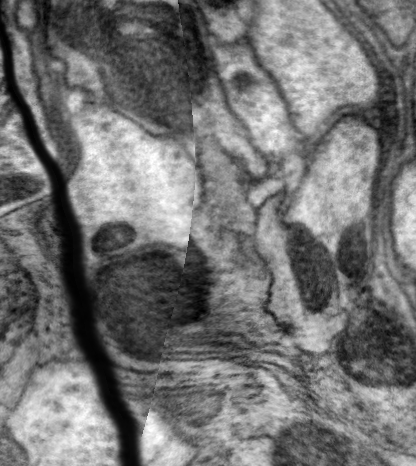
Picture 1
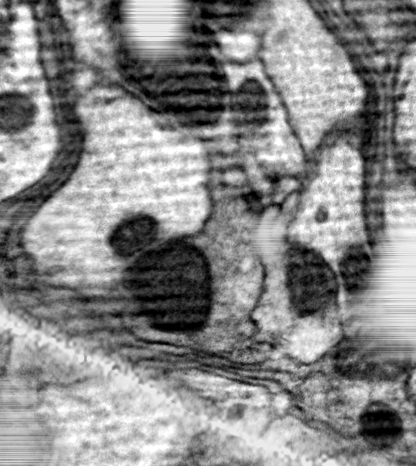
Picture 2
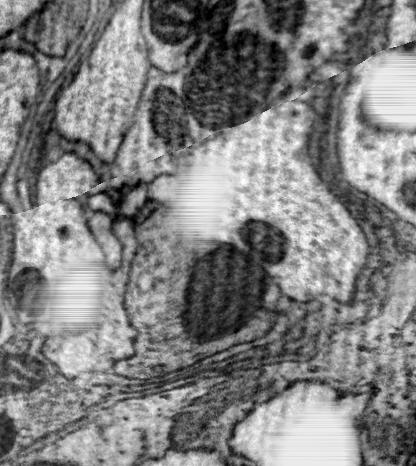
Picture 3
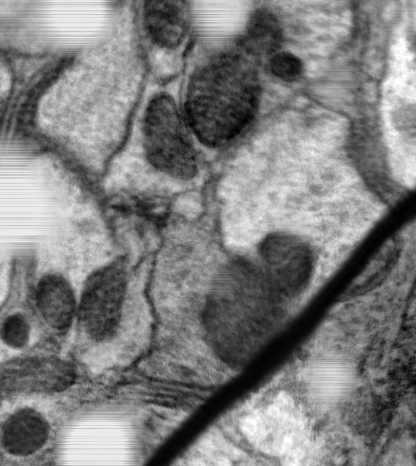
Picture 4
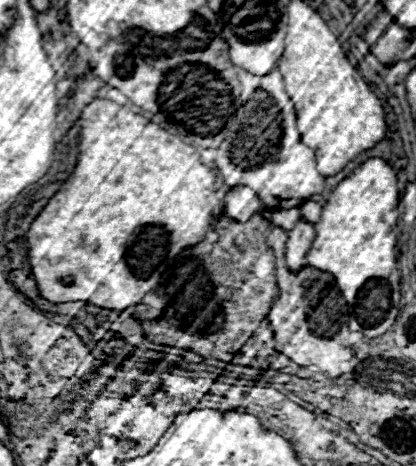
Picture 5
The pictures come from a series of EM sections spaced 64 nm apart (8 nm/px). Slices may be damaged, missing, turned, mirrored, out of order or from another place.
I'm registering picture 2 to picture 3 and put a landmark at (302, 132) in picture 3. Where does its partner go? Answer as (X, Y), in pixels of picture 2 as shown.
(86, 125)

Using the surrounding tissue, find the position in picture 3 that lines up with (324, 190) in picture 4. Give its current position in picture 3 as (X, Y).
(288, 191)

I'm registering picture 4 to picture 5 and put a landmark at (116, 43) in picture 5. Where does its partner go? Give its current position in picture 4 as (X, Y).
(288, 47)

